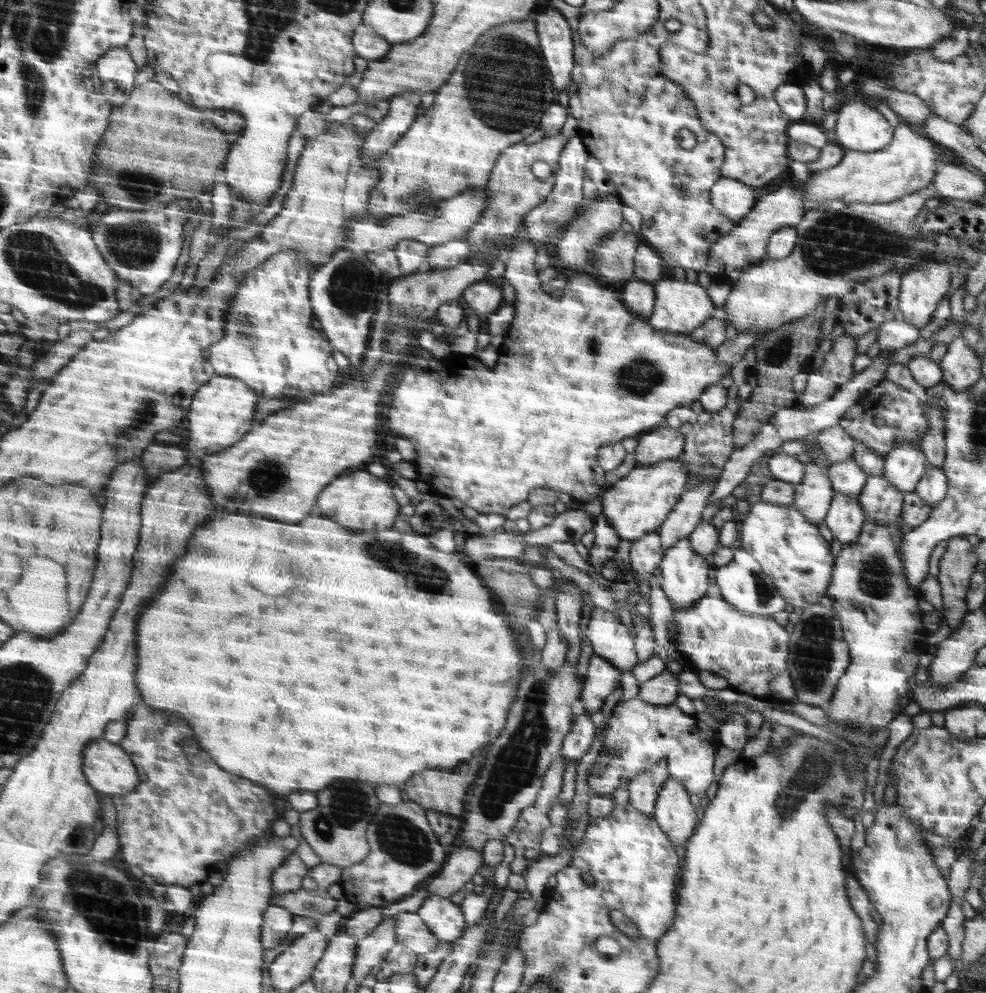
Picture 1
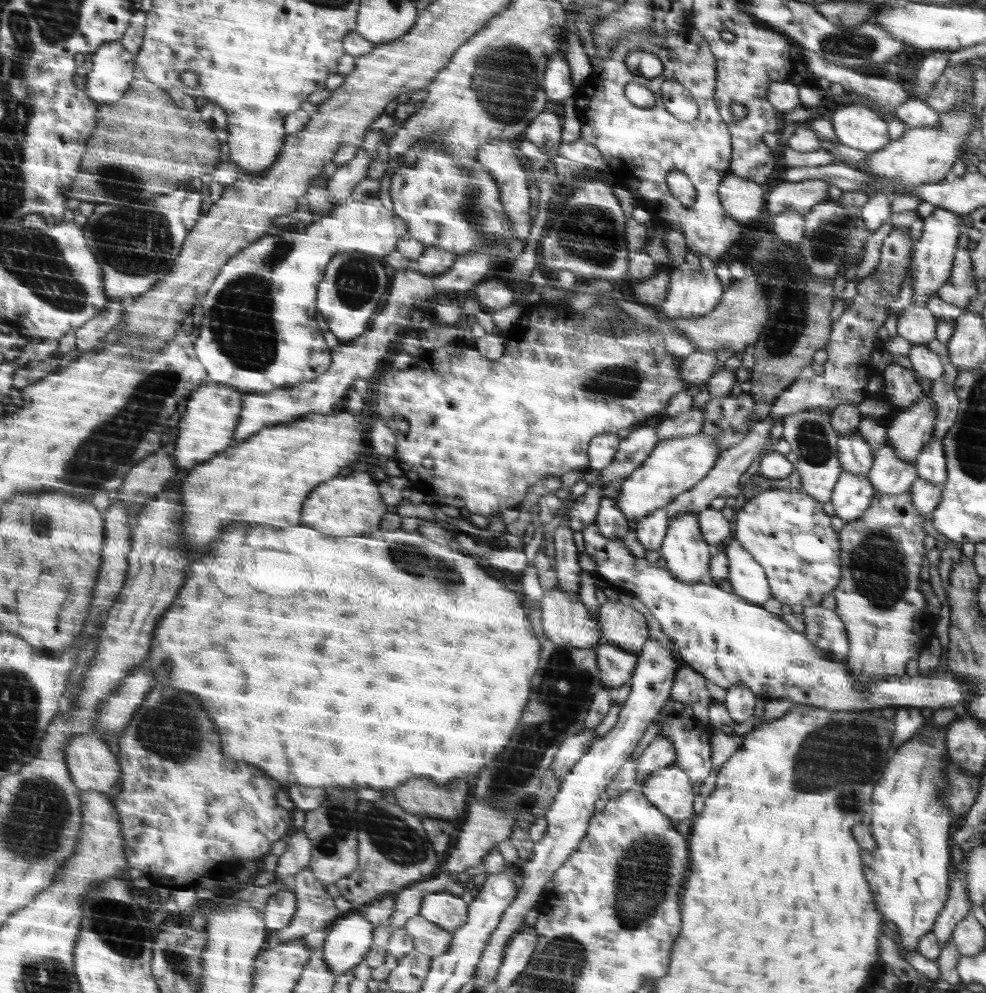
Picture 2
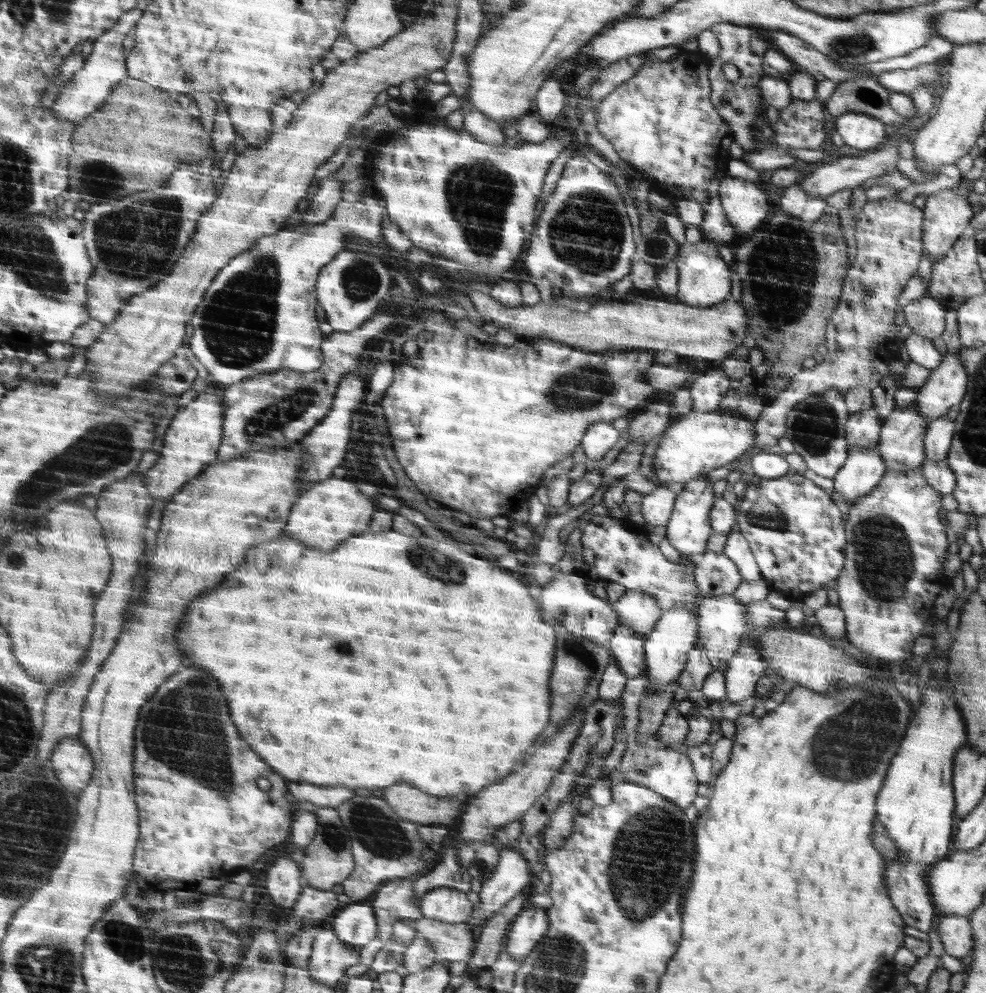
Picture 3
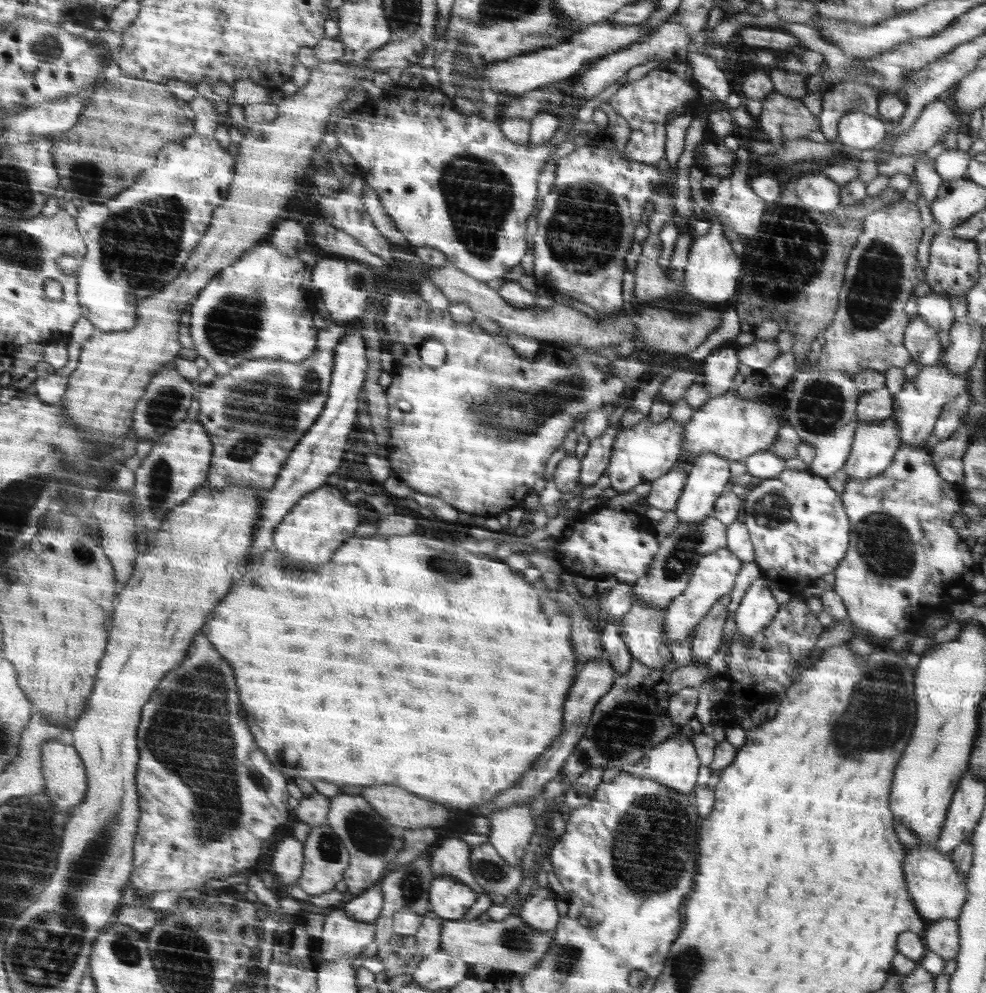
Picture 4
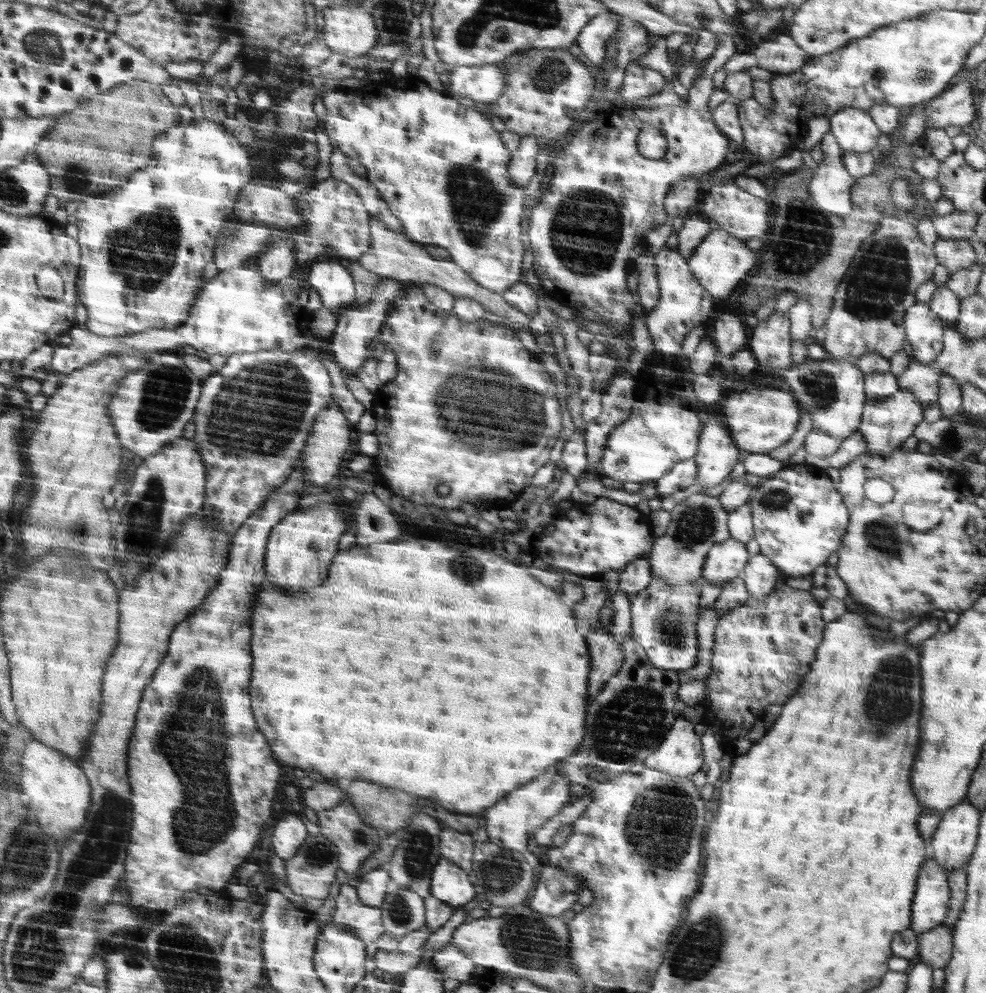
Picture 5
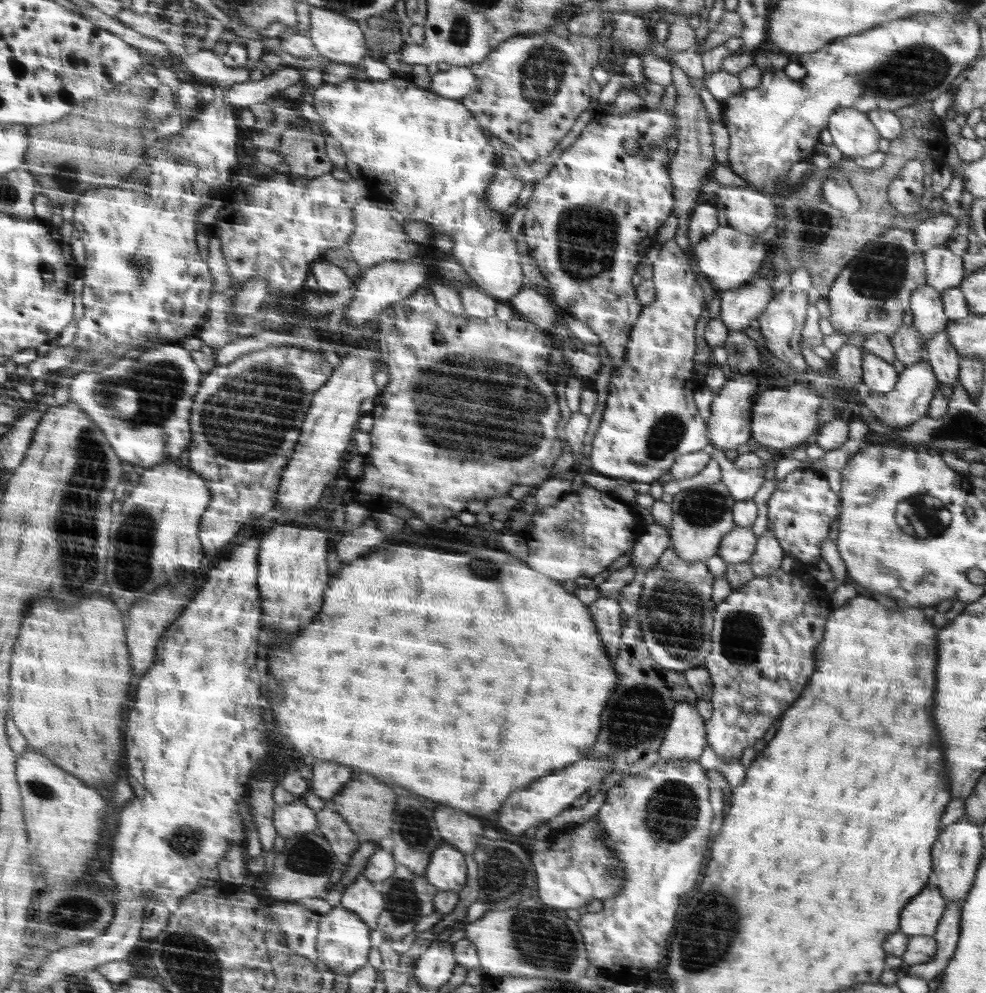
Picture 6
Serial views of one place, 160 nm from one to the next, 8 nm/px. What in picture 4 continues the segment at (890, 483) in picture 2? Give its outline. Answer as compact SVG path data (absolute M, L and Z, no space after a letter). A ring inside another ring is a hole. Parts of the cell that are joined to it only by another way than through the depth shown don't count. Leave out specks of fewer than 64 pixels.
M939 331L939 343L943 346L940 361L933 366L925 366L919 371L913 382L907 380L894 397L893 417L897 420L897 429L901 444L927 448L927 438L931 438L937 419L941 416L944 406L954 402L955 397L969 388L969 372L967 374L951 374L943 362L943 354L952 339L949 331Z

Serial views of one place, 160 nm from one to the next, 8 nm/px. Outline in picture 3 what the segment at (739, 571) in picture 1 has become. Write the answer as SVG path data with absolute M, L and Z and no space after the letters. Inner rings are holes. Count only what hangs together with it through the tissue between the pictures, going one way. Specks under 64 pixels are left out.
M734 529L728 534L728 542L725 544L723 553L737 564L744 580L748 582L760 580L762 572L753 555L753 549L749 547L749 541L738 530Z

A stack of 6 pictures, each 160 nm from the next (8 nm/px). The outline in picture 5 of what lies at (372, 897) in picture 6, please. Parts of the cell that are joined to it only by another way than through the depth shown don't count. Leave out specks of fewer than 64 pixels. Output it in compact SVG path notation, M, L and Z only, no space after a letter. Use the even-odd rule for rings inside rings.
M343 884L335 901L336 910L331 922L335 922L335 924L351 930L362 942L368 944L374 944L376 939L385 936L384 913L382 909L361 902L356 888L348 884Z

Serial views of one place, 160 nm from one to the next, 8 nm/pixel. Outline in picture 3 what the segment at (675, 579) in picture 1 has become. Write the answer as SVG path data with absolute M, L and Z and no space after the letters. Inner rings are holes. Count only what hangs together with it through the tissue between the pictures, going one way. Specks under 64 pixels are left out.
M705 476L694 478L683 485L682 492L677 495L668 524L666 537L674 550L681 556L699 559L707 551L707 542L712 535L712 521L709 514L713 510L716 498L713 495L712 483L705 481Z

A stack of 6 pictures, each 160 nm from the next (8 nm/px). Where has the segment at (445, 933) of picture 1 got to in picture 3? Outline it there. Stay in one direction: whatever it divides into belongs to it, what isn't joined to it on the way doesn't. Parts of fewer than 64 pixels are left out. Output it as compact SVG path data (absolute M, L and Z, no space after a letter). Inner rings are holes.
M444 886L423 895L418 905L422 917L455 924L467 922L474 907L465 892Z

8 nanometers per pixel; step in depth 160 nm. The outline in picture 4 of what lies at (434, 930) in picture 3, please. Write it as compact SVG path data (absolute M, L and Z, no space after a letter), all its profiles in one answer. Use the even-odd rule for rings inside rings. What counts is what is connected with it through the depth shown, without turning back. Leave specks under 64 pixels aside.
M517 911L512 912L506 919L481 923L478 919L444 921L440 931L440 949L450 956L462 959L468 965L475 964L506 964L512 968L515 975L537 966L537 962L545 956L553 942L552 932L538 932L521 922Z

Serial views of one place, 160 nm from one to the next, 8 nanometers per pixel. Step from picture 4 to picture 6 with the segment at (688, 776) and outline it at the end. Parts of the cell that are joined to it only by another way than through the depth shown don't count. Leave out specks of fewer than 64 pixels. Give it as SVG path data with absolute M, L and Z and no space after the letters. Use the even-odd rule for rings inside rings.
M678 702L665 741L657 750L658 756L670 760L701 758L706 747L707 733L708 730L704 730L704 719L700 718L695 705Z

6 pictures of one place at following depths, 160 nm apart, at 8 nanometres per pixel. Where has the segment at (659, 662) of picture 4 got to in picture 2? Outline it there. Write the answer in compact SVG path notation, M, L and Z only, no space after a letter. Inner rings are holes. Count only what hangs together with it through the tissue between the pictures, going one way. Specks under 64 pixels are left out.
M602 642L594 649L598 653L598 669L601 670L603 688L616 690L630 681L637 669L638 656L624 652L608 642Z

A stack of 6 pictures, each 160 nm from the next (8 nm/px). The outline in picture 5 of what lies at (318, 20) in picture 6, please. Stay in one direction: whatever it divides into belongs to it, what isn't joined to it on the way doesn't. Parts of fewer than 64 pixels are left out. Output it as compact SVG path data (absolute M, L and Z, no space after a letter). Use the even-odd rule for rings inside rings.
M333 5L323 13L325 29L322 41L330 47L332 52L338 52L348 58L358 58L368 54L378 45L379 30L370 9Z

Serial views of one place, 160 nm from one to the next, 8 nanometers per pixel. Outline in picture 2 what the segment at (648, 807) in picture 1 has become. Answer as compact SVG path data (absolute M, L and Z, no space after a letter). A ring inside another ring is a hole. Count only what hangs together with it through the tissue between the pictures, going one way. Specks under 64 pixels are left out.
M662 736L657 738L640 754L636 765L636 787L640 788L643 778L648 778L653 772L672 766L675 762L676 753L674 743L664 739Z

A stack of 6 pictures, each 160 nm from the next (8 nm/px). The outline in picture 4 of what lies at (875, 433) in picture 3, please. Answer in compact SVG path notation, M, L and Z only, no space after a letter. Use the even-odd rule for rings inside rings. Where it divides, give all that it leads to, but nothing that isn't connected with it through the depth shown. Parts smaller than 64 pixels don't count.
M885 386L876 390L867 390L859 396L858 406L856 406L857 422L886 420L893 414L893 405L894 398Z

